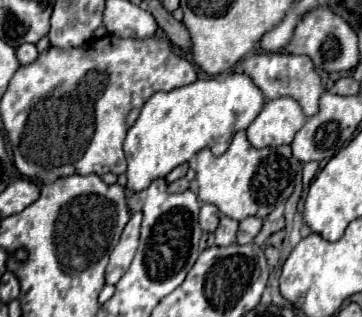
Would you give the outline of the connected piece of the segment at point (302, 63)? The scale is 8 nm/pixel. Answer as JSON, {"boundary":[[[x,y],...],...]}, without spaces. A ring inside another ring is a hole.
{"boundary":[[[274,52],[274,54],[252,54],[242,62],[242,72],[248,74],[254,84],[262,90],[264,98],[272,100],[272,98],[280,98],[280,96],[292,96],[304,110],[306,116],[316,114],[318,108],[318,98],[324,92],[320,76],[314,70],[312,60],[308,60],[308,56],[294,56],[294,54],[282,54],[282,52]]]}

